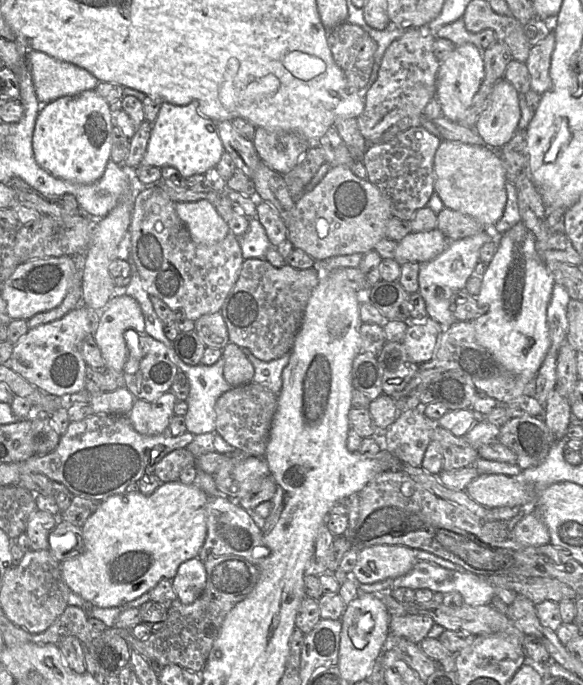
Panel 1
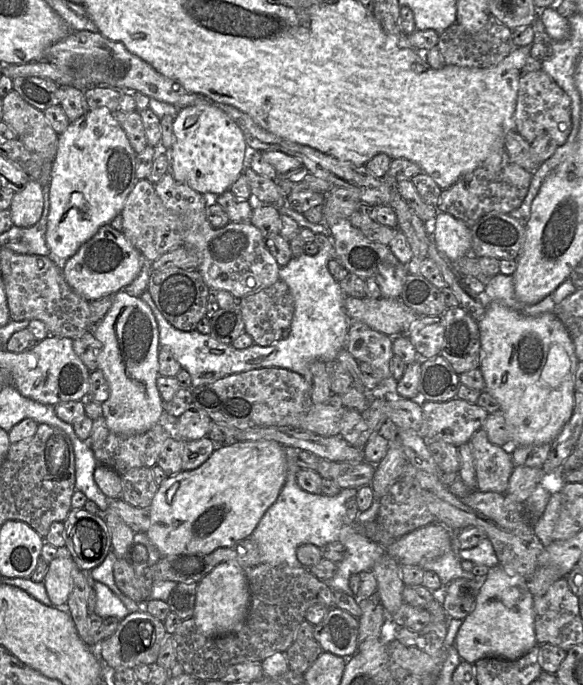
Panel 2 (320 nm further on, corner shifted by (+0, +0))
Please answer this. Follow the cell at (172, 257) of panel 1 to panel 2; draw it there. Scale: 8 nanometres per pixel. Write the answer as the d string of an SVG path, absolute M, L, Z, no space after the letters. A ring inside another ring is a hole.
M168 172L157 184L155 191L164 206L184 221L183 245L195 251L200 264L197 270L211 292L226 290L236 299L268 287L280 279L280 265L268 250L262 232L250 223L229 222L225 227L214 229L207 220L207 198L182 184Z

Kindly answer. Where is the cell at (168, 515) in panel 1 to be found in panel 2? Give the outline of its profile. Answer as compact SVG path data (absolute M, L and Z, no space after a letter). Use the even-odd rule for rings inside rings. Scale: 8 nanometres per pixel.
M246 440L239 441L231 445L217 447L211 456L198 468L193 470L181 470L180 472L169 476L159 488L148 507L150 516L150 526L146 531L147 537L156 546L162 556L177 554L208 554L217 548L229 547L235 543L251 536L258 522L266 510L276 501L286 480L287 462L284 446L274 440Z

